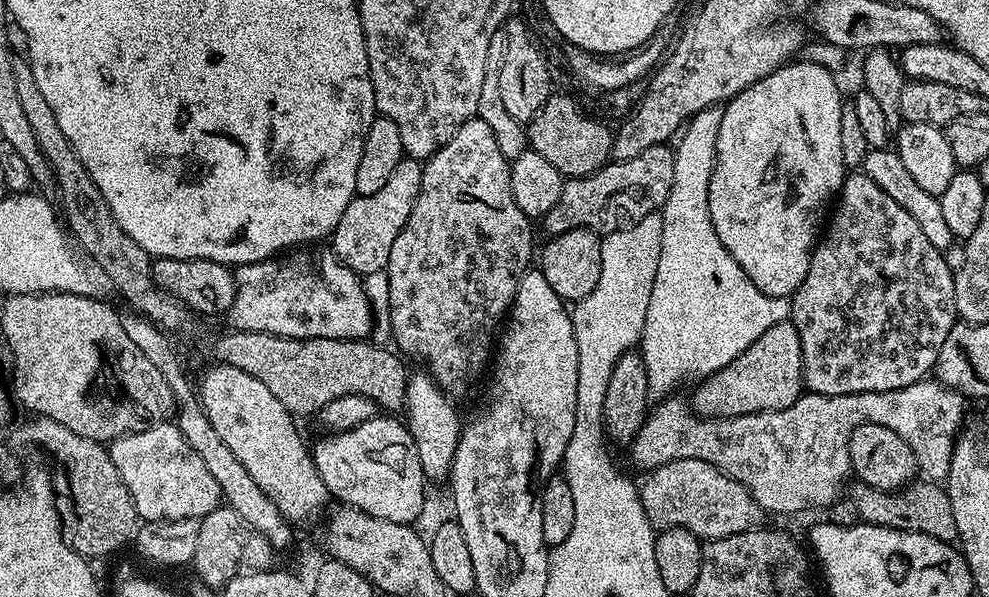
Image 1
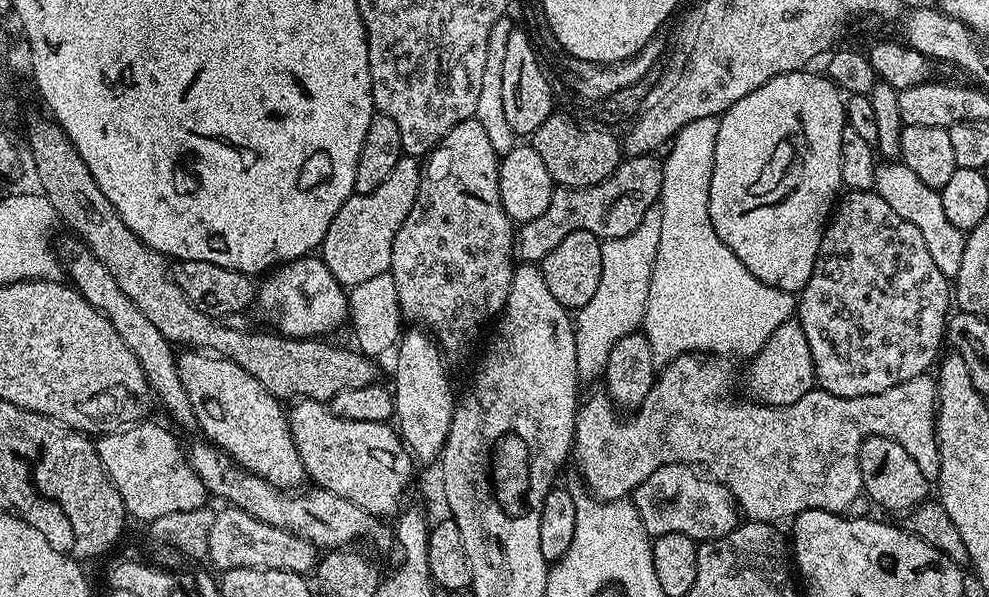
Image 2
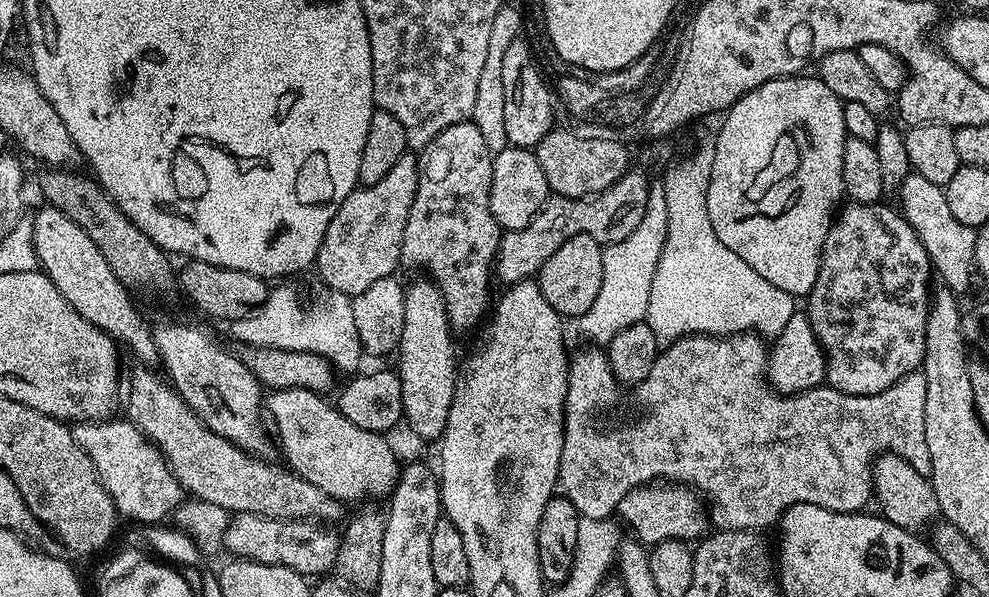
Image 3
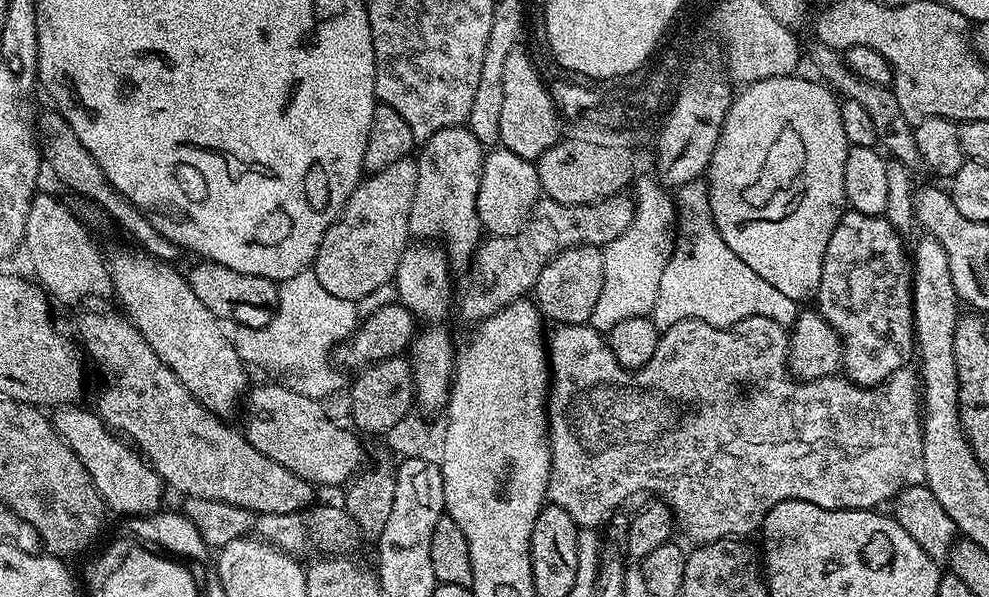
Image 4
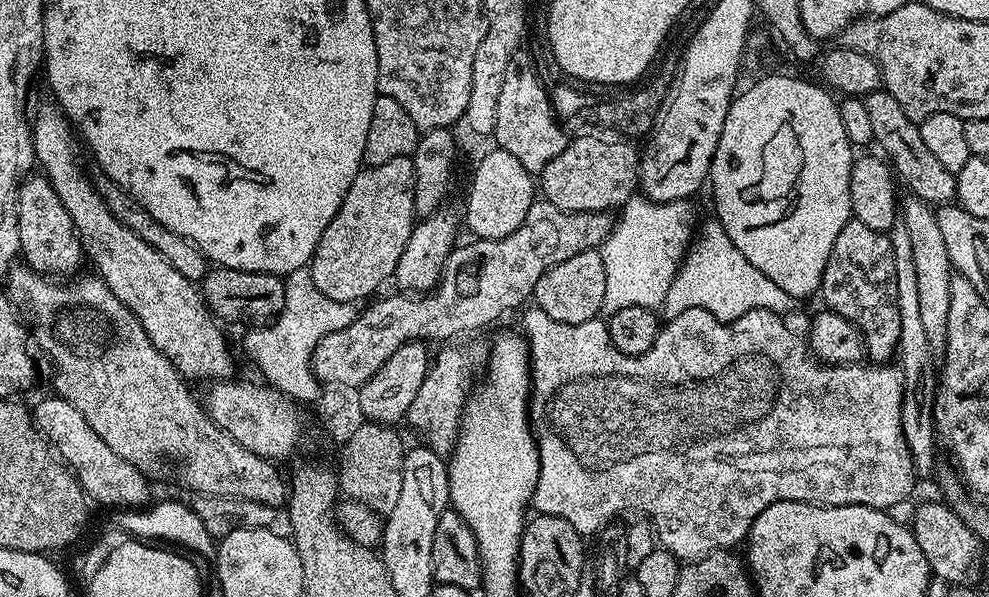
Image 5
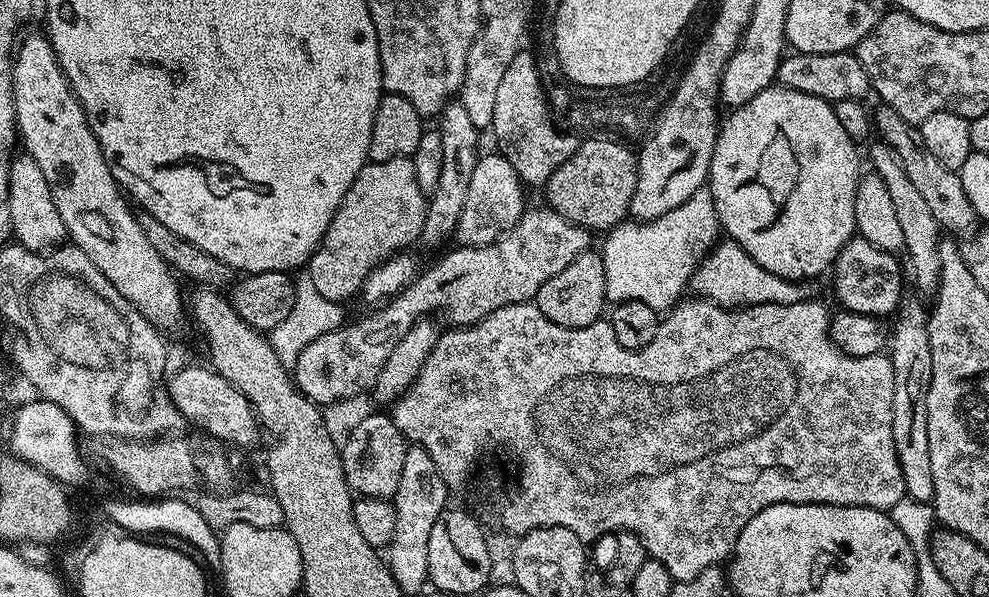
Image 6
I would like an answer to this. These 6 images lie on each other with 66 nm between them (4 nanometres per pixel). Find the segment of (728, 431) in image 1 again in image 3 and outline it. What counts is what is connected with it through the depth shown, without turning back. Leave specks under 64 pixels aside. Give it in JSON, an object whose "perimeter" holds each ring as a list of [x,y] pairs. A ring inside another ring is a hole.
{"perimeter":[[[735,332],[733,336],[683,336],[681,340],[671,341],[657,355],[656,360],[652,364],[650,374],[646,374],[646,378],[641,384],[635,385],[631,391],[626,390],[625,385],[618,383],[614,378],[614,370],[610,370],[610,362],[608,361],[607,351],[601,350],[596,346],[584,346],[580,353],[571,357],[568,366],[568,389],[566,390],[566,402],[564,403],[564,445],[562,446],[562,458],[560,459],[560,479],[558,481],[559,491],[571,502],[577,510],[579,510],[581,517],[586,520],[607,520],[617,511],[618,506],[622,502],[622,498],[626,498],[626,494],[630,494],[632,488],[637,488],[643,484],[650,484],[653,482],[675,482],[685,486],[691,486],[697,493],[708,495],[707,503],[710,505],[710,520],[717,529],[720,530],[765,530],[777,523],[780,517],[783,516],[784,511],[790,506],[795,504],[817,504],[826,510],[834,510],[835,512],[855,512],[857,511],[858,504],[856,504],[856,488],[871,485],[872,483],[872,462],[876,459],[877,455],[881,452],[893,452],[902,458],[906,458],[906,462],[910,462],[910,466],[914,466],[914,470],[918,470],[918,474],[931,477],[932,471],[930,470],[930,450],[926,450],[926,378],[923,371],[917,370],[906,374],[898,382],[894,382],[894,386],[890,386],[886,390],[882,390],[878,394],[870,394],[869,396],[855,396],[854,394],[846,394],[834,390],[831,386],[821,386],[812,388],[808,392],[800,392],[797,396],[781,396],[771,384],[768,383],[768,378],[765,369],[762,367],[762,352],[760,356],[760,343],[761,337],[754,332]]]}

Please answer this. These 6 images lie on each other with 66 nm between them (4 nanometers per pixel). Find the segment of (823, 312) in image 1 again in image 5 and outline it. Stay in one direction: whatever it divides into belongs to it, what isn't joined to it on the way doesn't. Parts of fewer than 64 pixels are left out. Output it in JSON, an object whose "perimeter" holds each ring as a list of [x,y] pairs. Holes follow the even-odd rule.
{"perimeter":[[[854,218],[838,230],[834,250],[822,274],[819,295],[824,296],[827,311],[842,314],[864,336],[867,359],[874,364],[887,364],[897,355],[900,337],[900,314],[896,305],[896,279],[892,244],[885,233],[870,230]]]}

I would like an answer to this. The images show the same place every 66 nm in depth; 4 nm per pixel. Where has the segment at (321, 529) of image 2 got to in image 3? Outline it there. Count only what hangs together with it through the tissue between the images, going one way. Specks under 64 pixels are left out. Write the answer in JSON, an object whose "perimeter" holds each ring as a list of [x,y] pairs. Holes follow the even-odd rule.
{"perimeter":[[[136,366],[128,376],[128,393],[123,393],[122,400],[128,403],[127,419],[140,429],[157,448],[160,449],[169,468],[178,478],[178,482],[185,488],[189,497],[202,502],[215,502],[230,514],[258,514],[275,520],[310,520],[313,522],[336,522],[343,514],[345,505],[334,499],[326,490],[318,490],[314,482],[306,482],[287,467],[278,468],[267,459],[253,456],[250,452],[243,452],[237,444],[222,438],[222,434],[214,434],[190,411],[188,404],[177,394],[176,389],[159,371],[148,366]]]}

